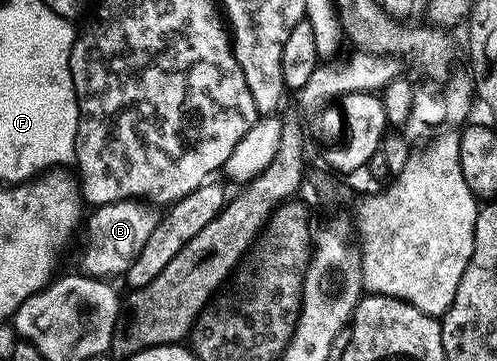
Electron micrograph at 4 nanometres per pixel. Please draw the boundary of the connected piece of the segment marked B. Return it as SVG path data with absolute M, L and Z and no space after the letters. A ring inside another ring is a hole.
M131 199L94 207L91 215L89 212L85 216L81 228L82 252L78 255L77 270L93 279L107 281L113 280L113 275L125 276L140 249L144 249L144 241L148 241L148 237L152 237L152 229L156 229L160 217L154 211L155 208L148 203Z

